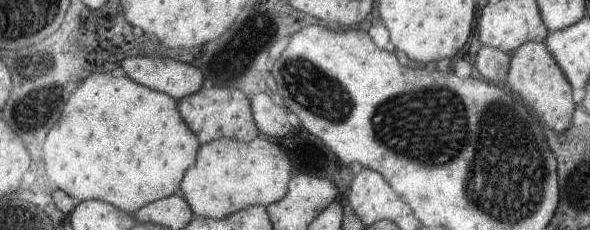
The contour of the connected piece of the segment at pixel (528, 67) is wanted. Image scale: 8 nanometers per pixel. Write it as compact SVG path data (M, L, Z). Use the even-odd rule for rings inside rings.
M525 42L510 54L505 84L515 97L526 105L539 123L543 123L560 136L570 126L574 110L574 103L571 100L572 89L547 51L544 42Z

